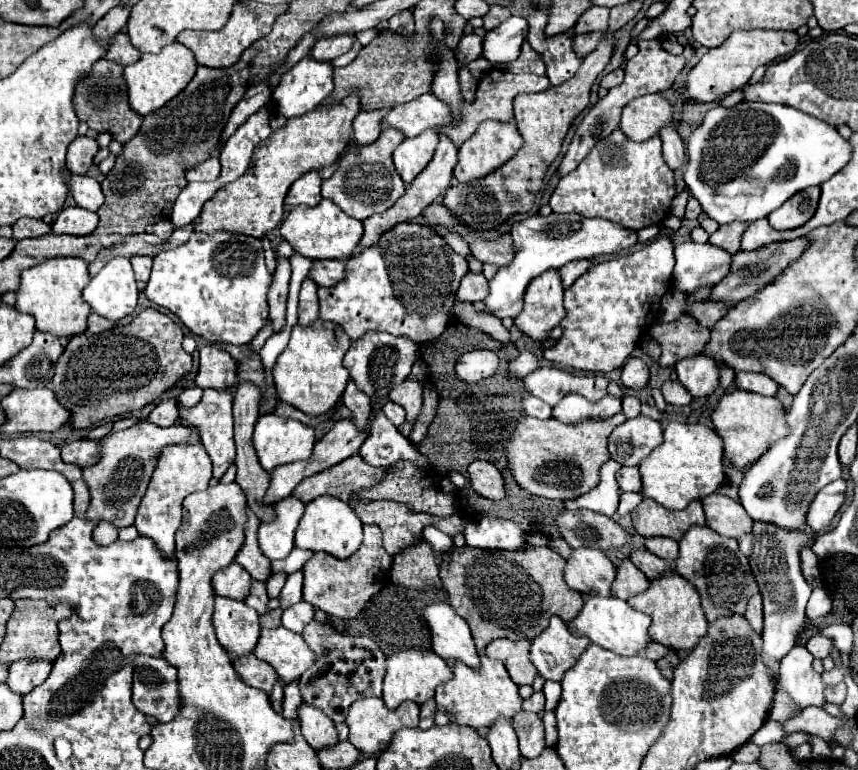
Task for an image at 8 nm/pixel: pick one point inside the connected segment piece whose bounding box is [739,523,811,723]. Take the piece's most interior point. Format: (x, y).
(773, 553)

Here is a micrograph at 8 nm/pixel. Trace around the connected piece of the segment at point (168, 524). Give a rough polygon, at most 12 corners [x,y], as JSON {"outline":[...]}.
{"outline":[[199,439],[161,449],[135,527],[173,557],[183,499],[211,481]]}

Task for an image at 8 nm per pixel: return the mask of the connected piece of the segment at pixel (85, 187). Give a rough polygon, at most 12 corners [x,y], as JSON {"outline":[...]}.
{"outline":[[71,175],[69,191],[79,207],[103,205],[101,185],[87,175]]}

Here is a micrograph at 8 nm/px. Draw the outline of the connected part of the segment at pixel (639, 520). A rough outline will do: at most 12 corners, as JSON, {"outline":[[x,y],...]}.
{"outline":[[643,499],[631,513],[643,537],[679,541],[705,525],[701,501],[669,511]]}

